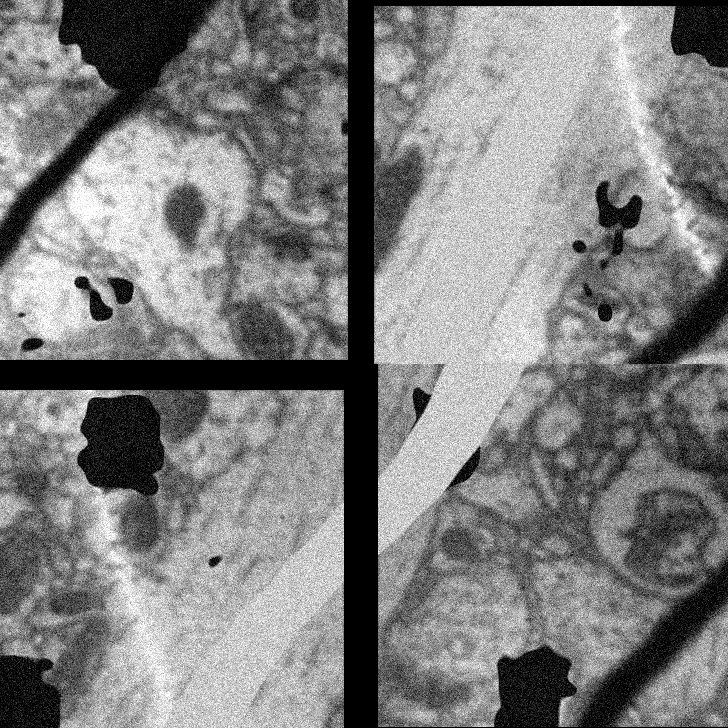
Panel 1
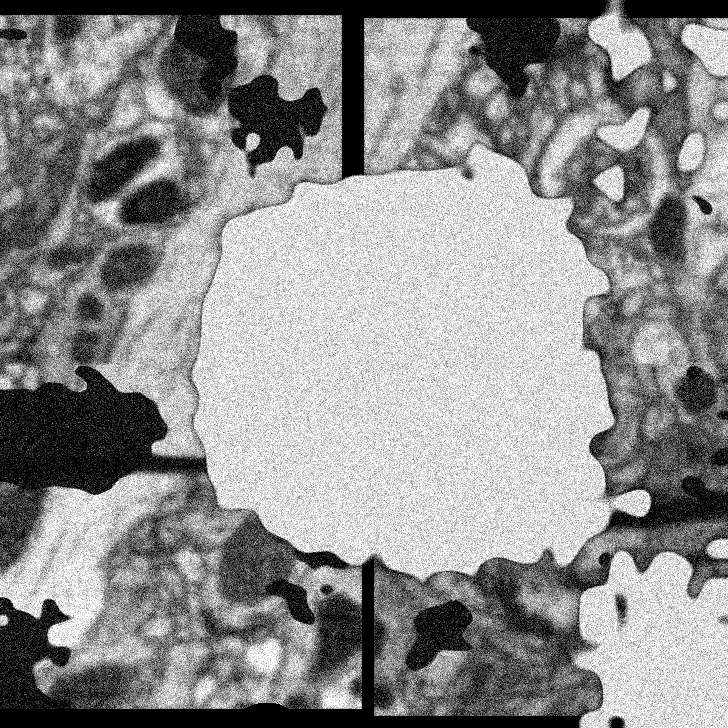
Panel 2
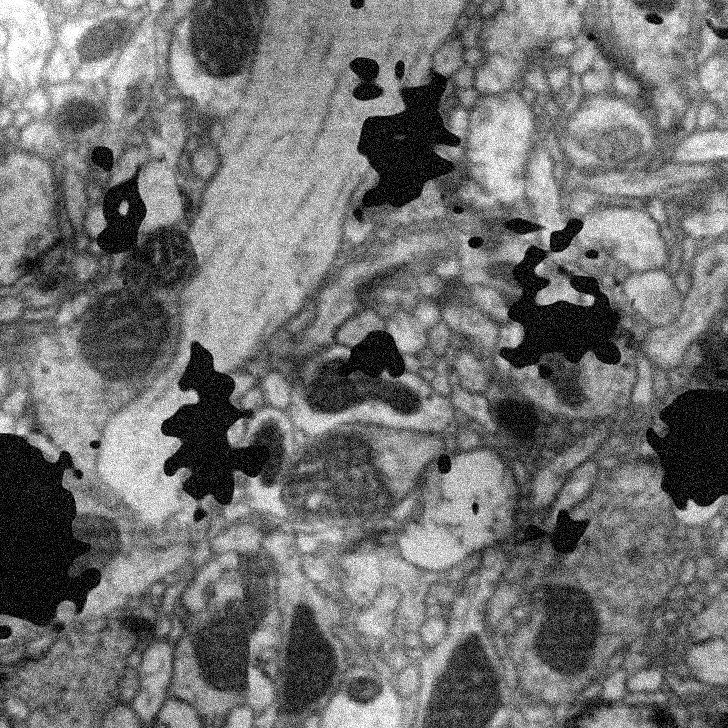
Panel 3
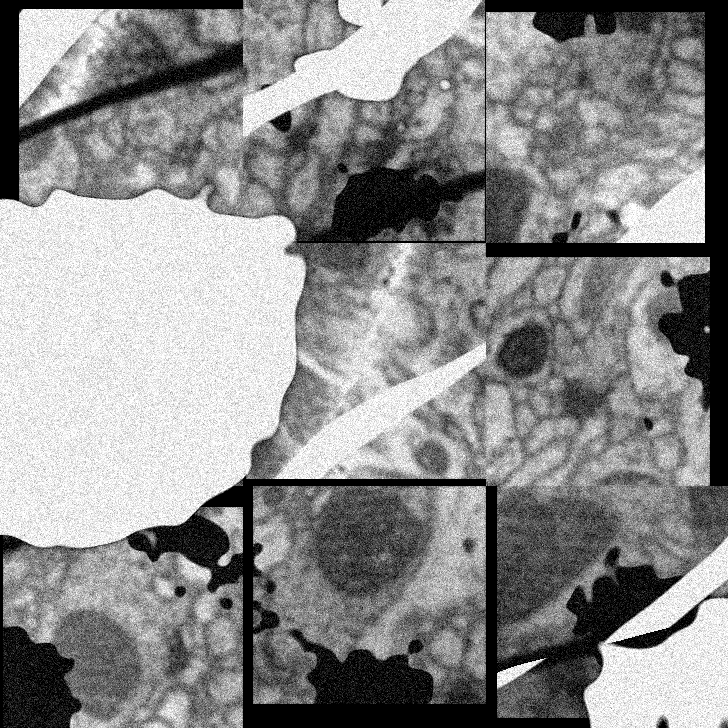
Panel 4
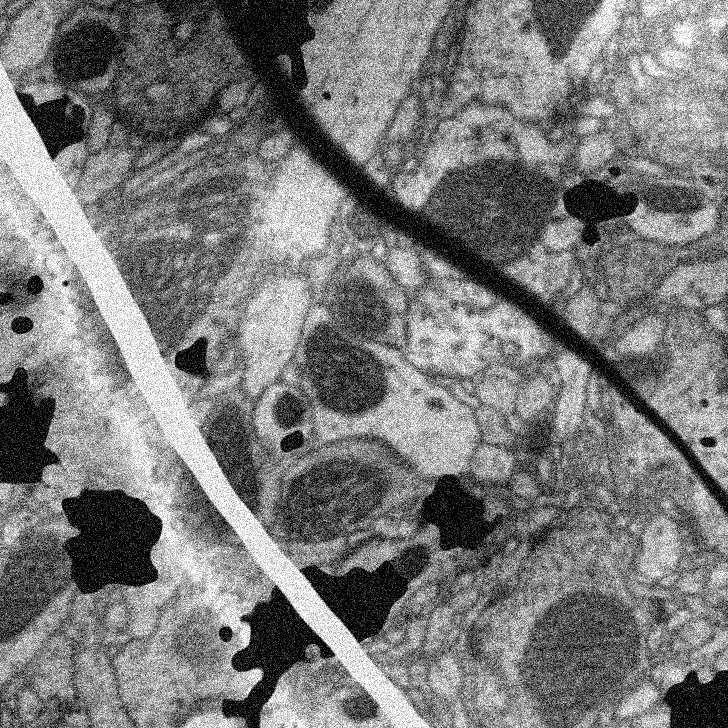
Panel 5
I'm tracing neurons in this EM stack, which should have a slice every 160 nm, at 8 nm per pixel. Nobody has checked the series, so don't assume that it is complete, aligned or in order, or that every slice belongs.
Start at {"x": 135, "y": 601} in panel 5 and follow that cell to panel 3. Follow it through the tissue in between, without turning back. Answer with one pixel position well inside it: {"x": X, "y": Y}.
{"x": 156, "y": 672}

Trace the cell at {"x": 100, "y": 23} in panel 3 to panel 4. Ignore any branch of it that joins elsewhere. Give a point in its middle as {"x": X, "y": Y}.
{"x": 547, "y": 285}

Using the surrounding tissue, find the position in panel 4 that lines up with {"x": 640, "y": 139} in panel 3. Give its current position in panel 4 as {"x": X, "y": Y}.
{"x": 615, "y": 154}

